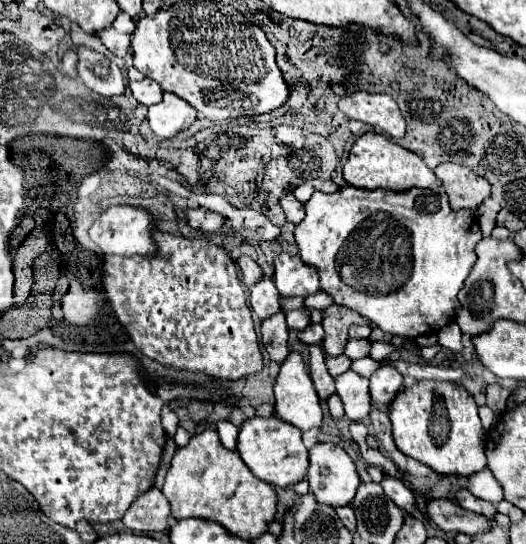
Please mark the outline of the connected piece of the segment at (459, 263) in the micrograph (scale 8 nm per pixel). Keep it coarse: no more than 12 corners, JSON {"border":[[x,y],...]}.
{"border":[[443,190],[315,192],[321,292],[383,332],[455,318],[483,238]]}

